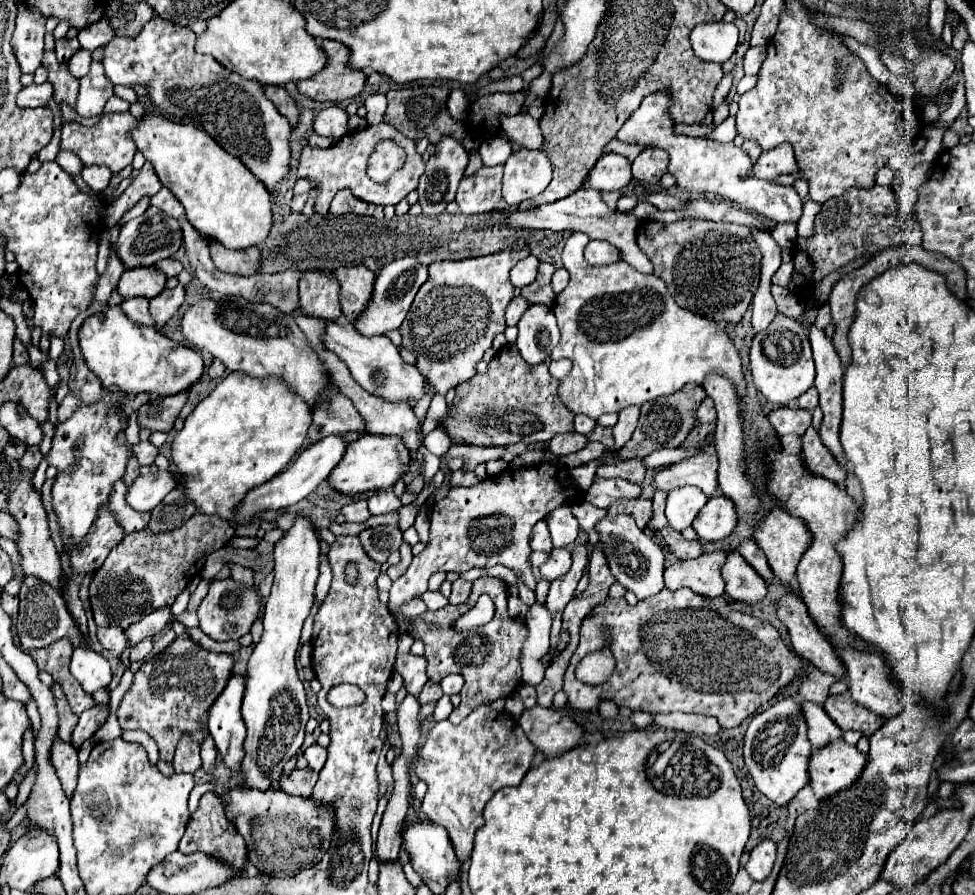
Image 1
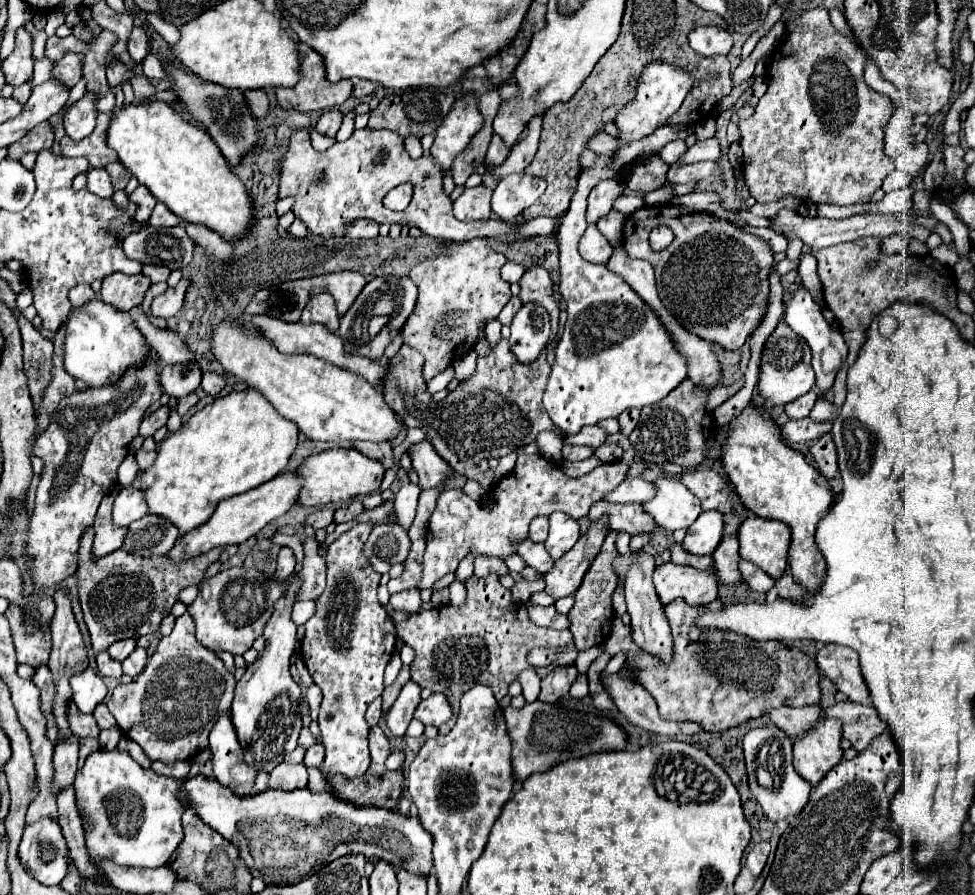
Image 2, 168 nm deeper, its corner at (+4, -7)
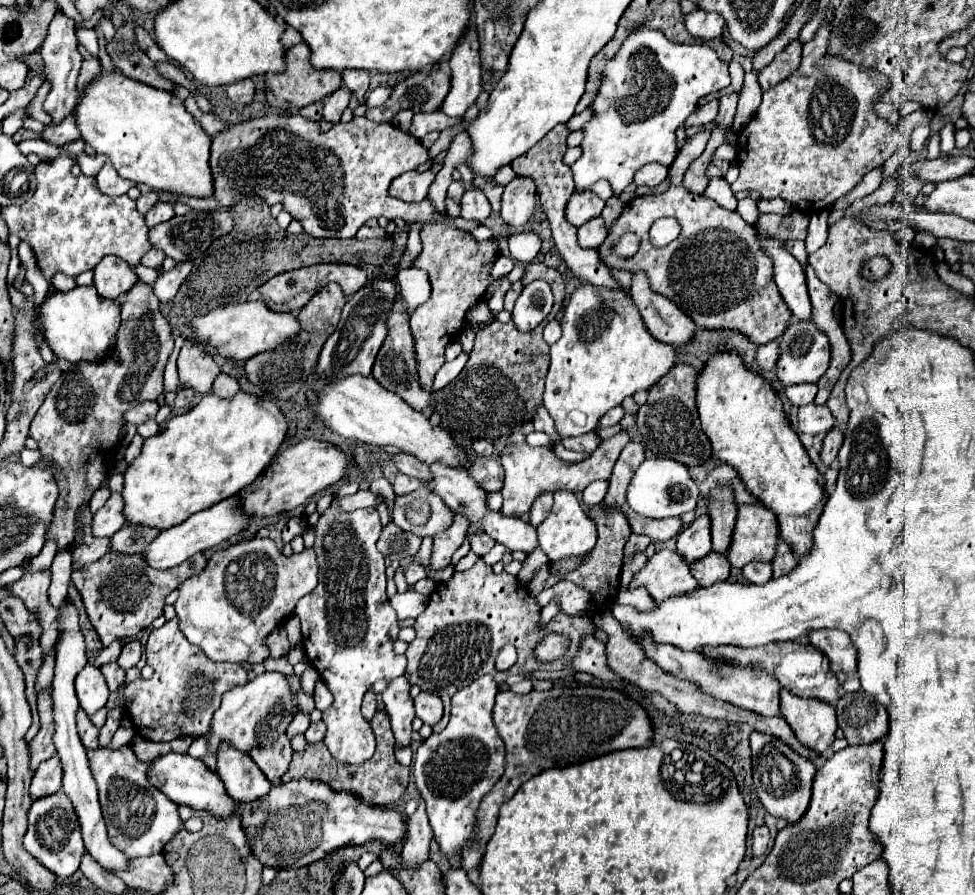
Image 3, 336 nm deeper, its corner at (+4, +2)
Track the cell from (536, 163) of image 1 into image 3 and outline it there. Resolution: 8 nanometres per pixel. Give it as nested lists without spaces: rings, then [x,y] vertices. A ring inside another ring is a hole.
[[[514,177],[502,193],[502,219],[508,225],[524,225],[536,207],[536,183],[532,177]]]

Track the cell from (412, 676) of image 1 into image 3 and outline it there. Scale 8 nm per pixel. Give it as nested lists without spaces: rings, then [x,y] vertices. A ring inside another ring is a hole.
[[[396,677],[390,687],[382,693],[382,701],[386,705],[386,713],[390,715],[392,731],[396,737],[398,747],[406,747],[410,743],[412,733],[412,719],[414,719],[414,699],[410,695],[408,679]]]

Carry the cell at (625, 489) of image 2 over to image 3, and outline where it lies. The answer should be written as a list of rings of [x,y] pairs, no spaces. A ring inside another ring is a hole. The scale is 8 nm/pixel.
[[[592,481],[584,491],[582,491],[582,501],[586,505],[598,505],[608,493],[608,481]]]

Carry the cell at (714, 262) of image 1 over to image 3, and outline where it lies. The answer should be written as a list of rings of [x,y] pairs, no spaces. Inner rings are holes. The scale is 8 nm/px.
[[[708,129],[686,137],[686,143],[670,169],[670,189],[662,195],[644,195],[626,203],[622,215],[614,221],[598,251],[608,267],[620,267],[626,271],[642,269],[648,275],[652,289],[668,297],[698,327],[738,331],[752,343],[764,345],[780,337],[790,319],[790,311],[772,281],[772,259],[764,253],[764,249],[760,249],[756,229],[752,229],[752,225],[748,225],[736,211],[728,211],[712,199],[690,193],[682,185],[686,167],[704,151],[708,139]],[[660,217],[678,219],[682,233],[676,241],[658,249],[650,245],[648,229]],[[624,233],[634,233],[640,241],[638,253],[632,259],[622,259],[614,253],[614,245]]]

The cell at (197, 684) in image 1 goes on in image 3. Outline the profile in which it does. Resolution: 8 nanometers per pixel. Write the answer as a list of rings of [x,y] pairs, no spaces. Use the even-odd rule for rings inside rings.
[[[176,617],[150,633],[146,657],[148,665],[154,669],[152,679],[126,683],[122,687],[122,703],[126,705],[136,733],[148,741],[172,741],[180,737],[206,735],[212,727],[212,715],[220,707],[222,695],[248,681],[246,669],[238,663],[216,663],[204,657],[204,653],[200,653],[200,649],[196,649],[184,633],[180,633]]]

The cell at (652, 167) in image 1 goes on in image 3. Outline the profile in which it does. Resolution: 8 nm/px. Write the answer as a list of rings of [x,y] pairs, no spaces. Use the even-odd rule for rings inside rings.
[[[648,163],[642,169],[636,171],[634,175],[634,183],[636,185],[648,185],[648,187],[656,187],[660,185],[668,175],[668,167],[660,165],[660,163]]]

